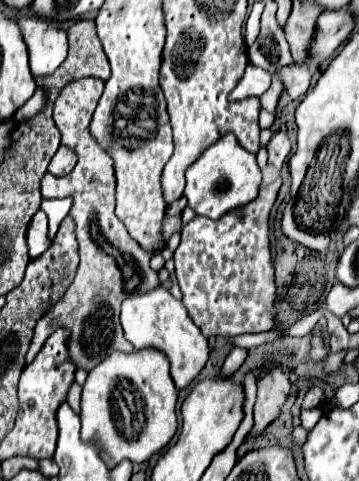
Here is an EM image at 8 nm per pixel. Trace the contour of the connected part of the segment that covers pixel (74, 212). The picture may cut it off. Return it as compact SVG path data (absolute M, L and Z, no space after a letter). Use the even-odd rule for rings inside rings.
M82 78L82 80L68 84L60 92L53 106L53 119L61 133L61 144L72 148L78 154L78 164L68 176L57 177L46 172L41 180L40 190L44 191L44 198L66 198L66 196L74 198L70 216L74 218L76 230L78 230L80 264L64 298L56 302L38 320L30 350L26 354L26 364L30 364L36 358L46 338L58 326L66 326L72 332L70 334L70 358L78 368L92 370L96 364L100 364L106 356L110 356L116 350L132 352L134 348L124 338L122 326L120 326L120 302L128 294L146 294L160 286L158 274L150 268L148 252L144 252L128 236L124 226L120 226L120 232L116 232L116 226L120 224L120 220L116 220L116 214L114 214L114 206L116 206L114 160L92 138L90 128L88 128L92 120L92 112L98 104L98 98L102 96L102 90L104 90L102 80Z

